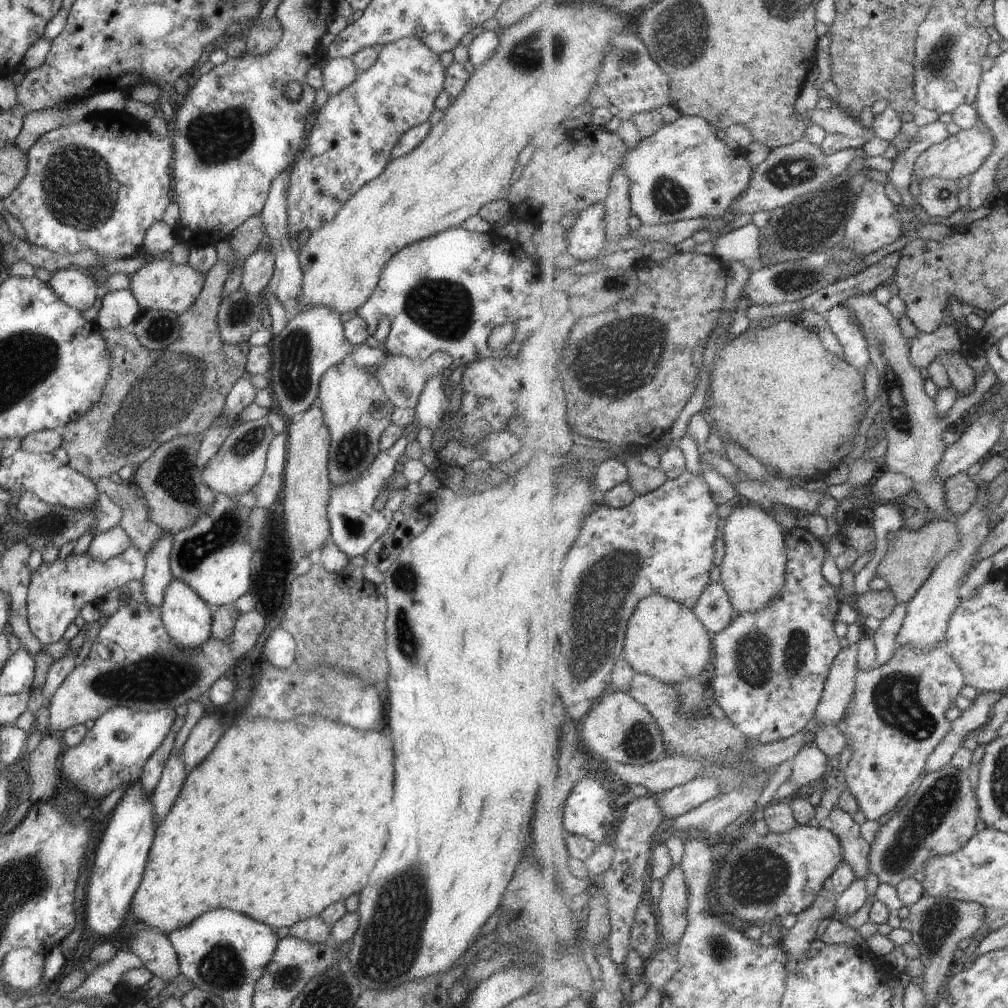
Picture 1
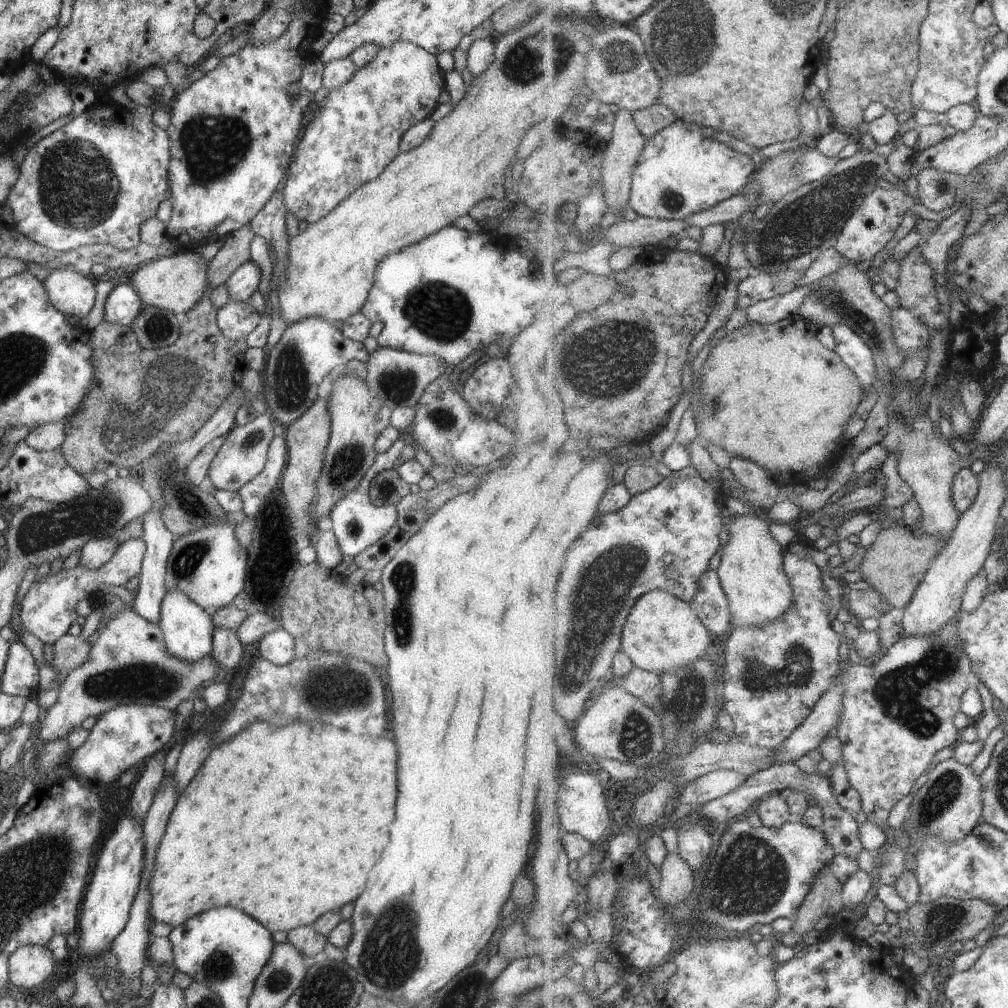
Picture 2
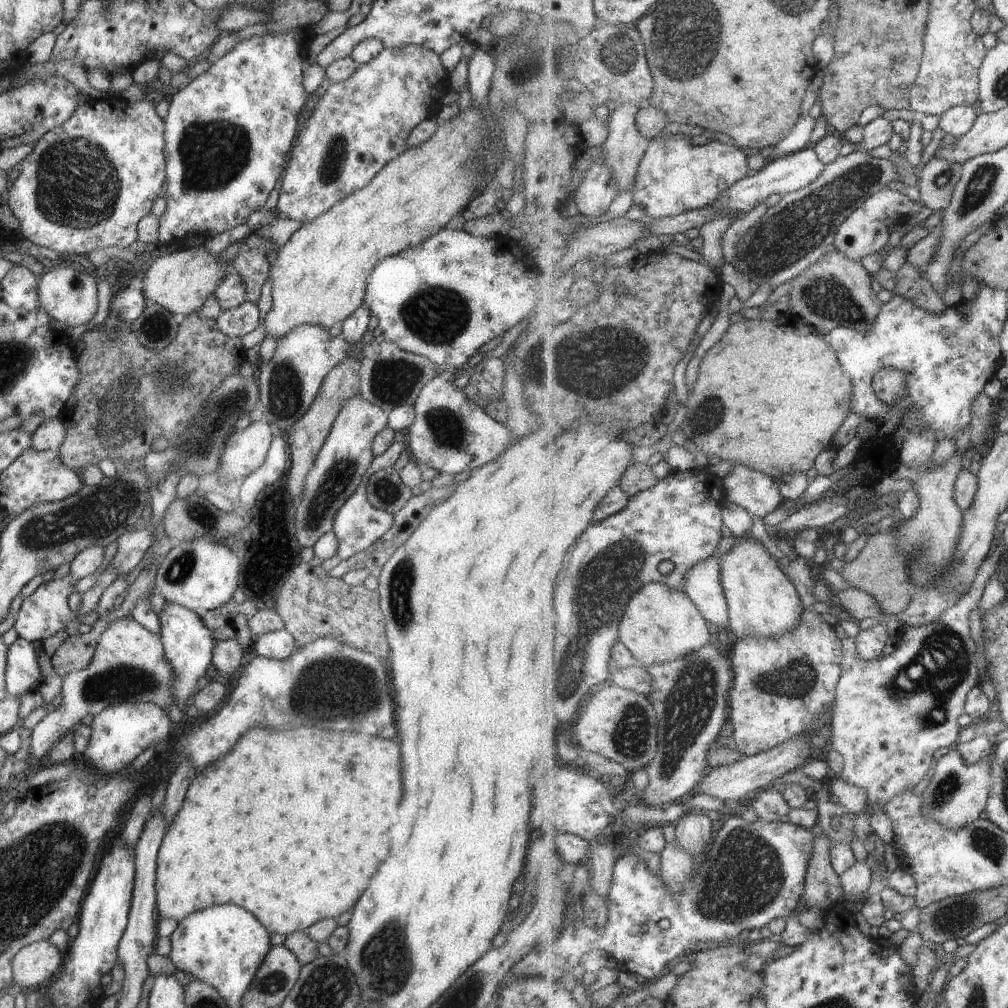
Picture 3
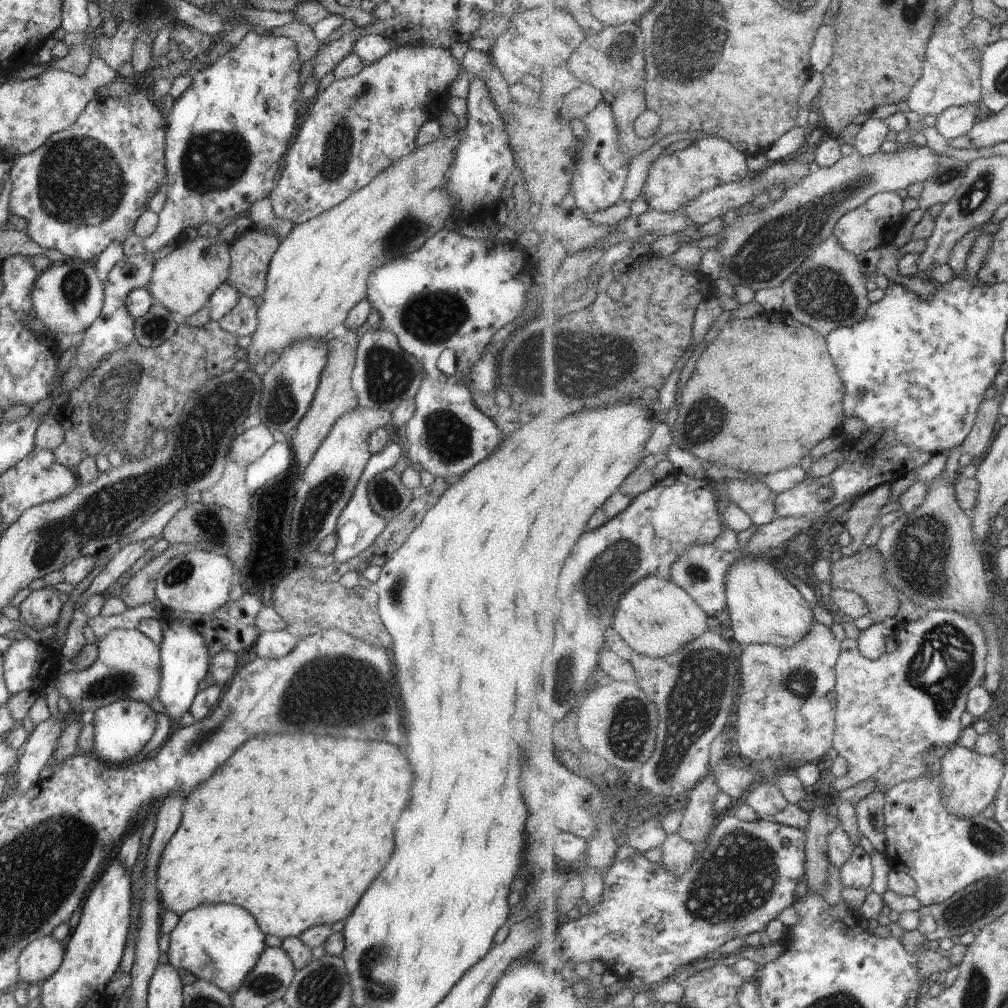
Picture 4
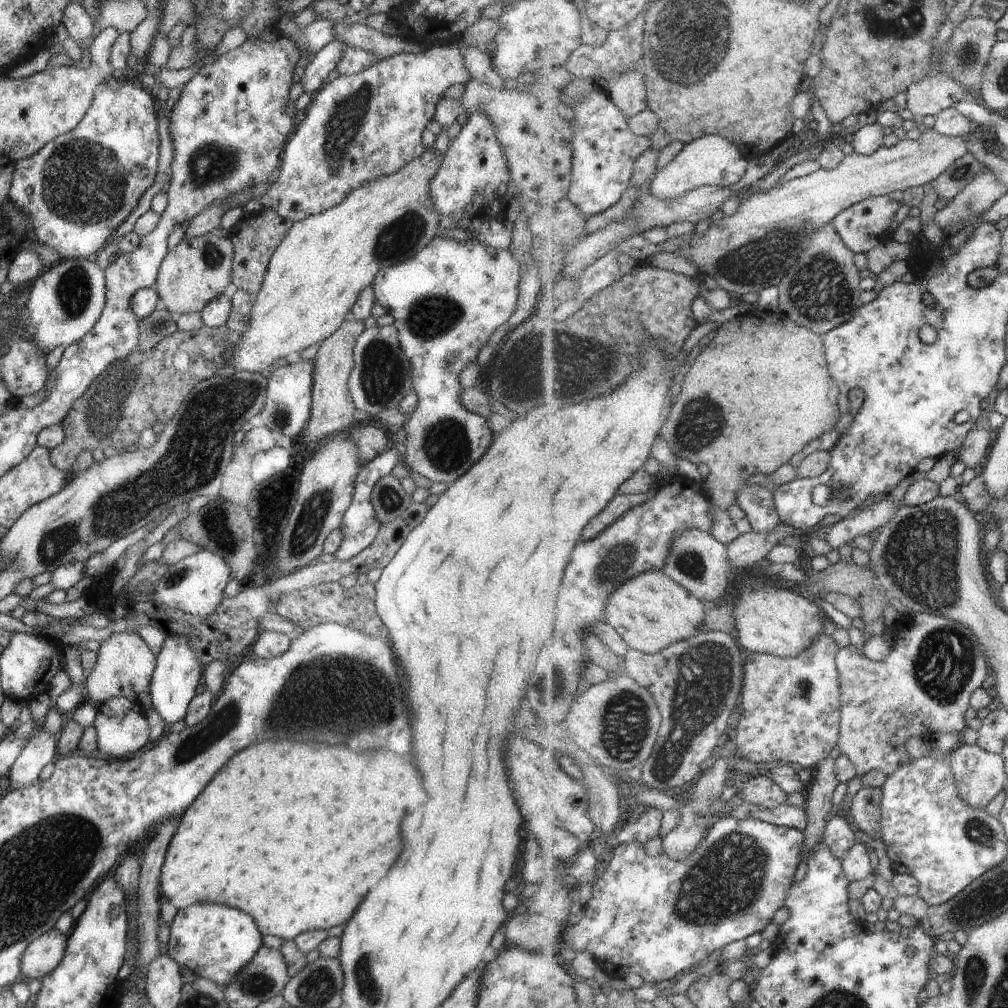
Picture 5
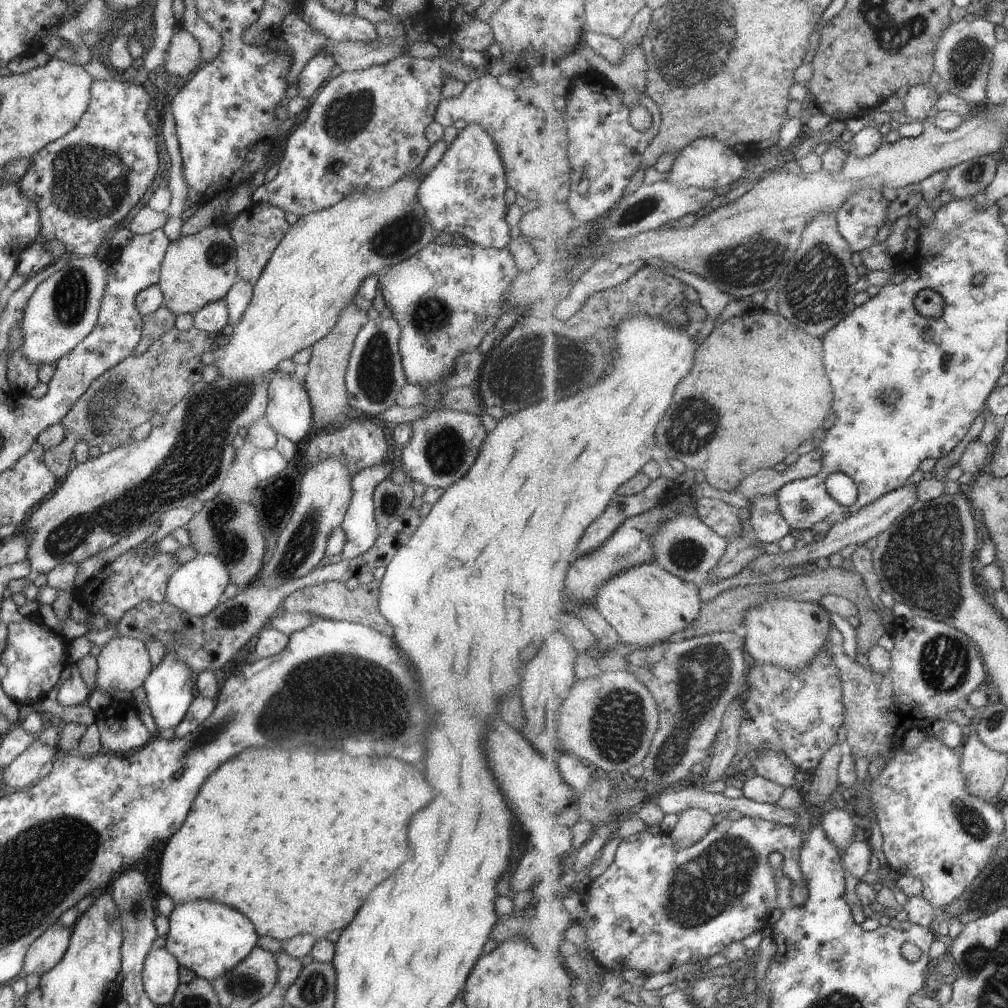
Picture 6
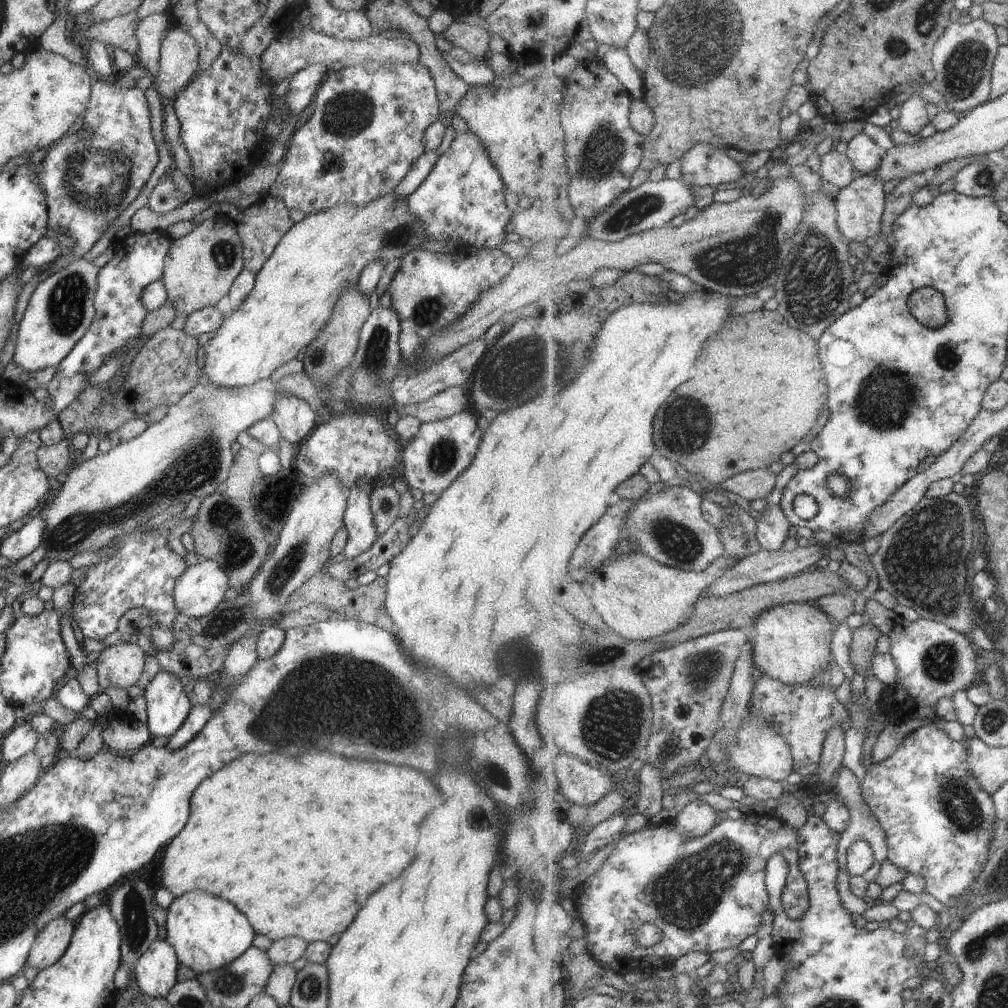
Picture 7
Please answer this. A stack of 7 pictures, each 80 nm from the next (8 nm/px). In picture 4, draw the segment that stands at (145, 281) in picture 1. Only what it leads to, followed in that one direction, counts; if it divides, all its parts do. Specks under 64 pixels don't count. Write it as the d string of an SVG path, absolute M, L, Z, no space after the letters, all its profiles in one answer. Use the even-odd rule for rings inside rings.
M190 234L189 239L171 252L154 262L151 274L146 284L153 302L164 306L177 318L187 318L196 313L206 304L212 292L228 278L230 267L229 243L223 244L216 237L200 237Z

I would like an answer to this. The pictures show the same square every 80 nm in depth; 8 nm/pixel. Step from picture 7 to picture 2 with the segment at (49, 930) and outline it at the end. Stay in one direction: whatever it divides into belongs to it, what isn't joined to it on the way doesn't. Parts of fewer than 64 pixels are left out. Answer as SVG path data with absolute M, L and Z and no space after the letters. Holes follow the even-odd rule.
M25 945L16 948L7 961L8 984L31 991L51 974L54 958L46 946Z

